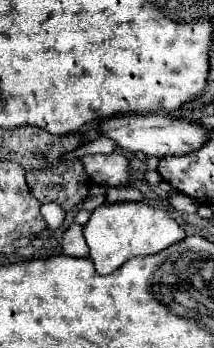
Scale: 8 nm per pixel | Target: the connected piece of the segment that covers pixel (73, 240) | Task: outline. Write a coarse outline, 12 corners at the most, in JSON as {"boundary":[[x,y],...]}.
{"boundary":[[73,223],[61,241],[63,253],[87,257],[81,225]]}

